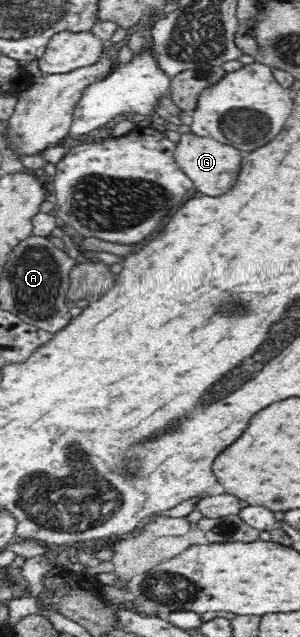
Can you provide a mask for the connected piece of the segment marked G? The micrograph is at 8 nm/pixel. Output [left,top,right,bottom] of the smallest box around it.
[174,132,242,196]

